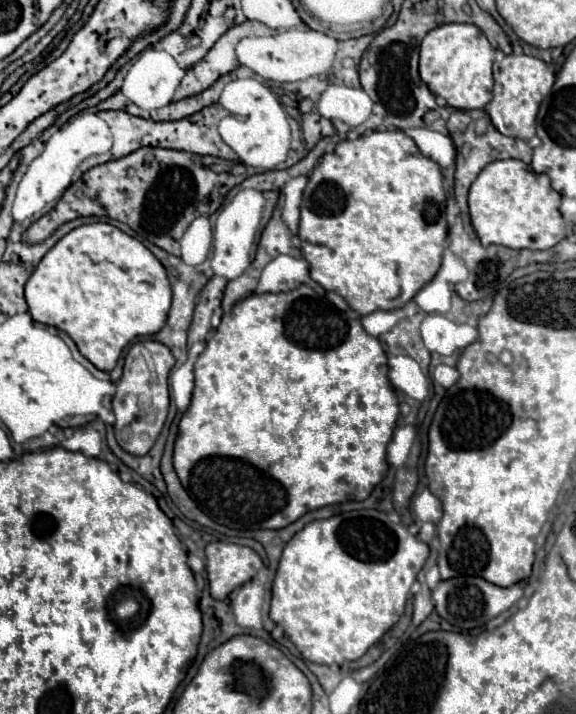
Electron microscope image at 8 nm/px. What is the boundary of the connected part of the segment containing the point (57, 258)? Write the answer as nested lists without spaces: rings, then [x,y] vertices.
[[[98,221],[72,229],[44,255],[26,283],[26,301],[28,313],[34,321],[66,331],[88,361],[102,371],[112,371],[122,355],[122,349],[134,337],[154,335],[164,327],[172,303],[172,289],[166,269],[152,251],[118,227]]]

